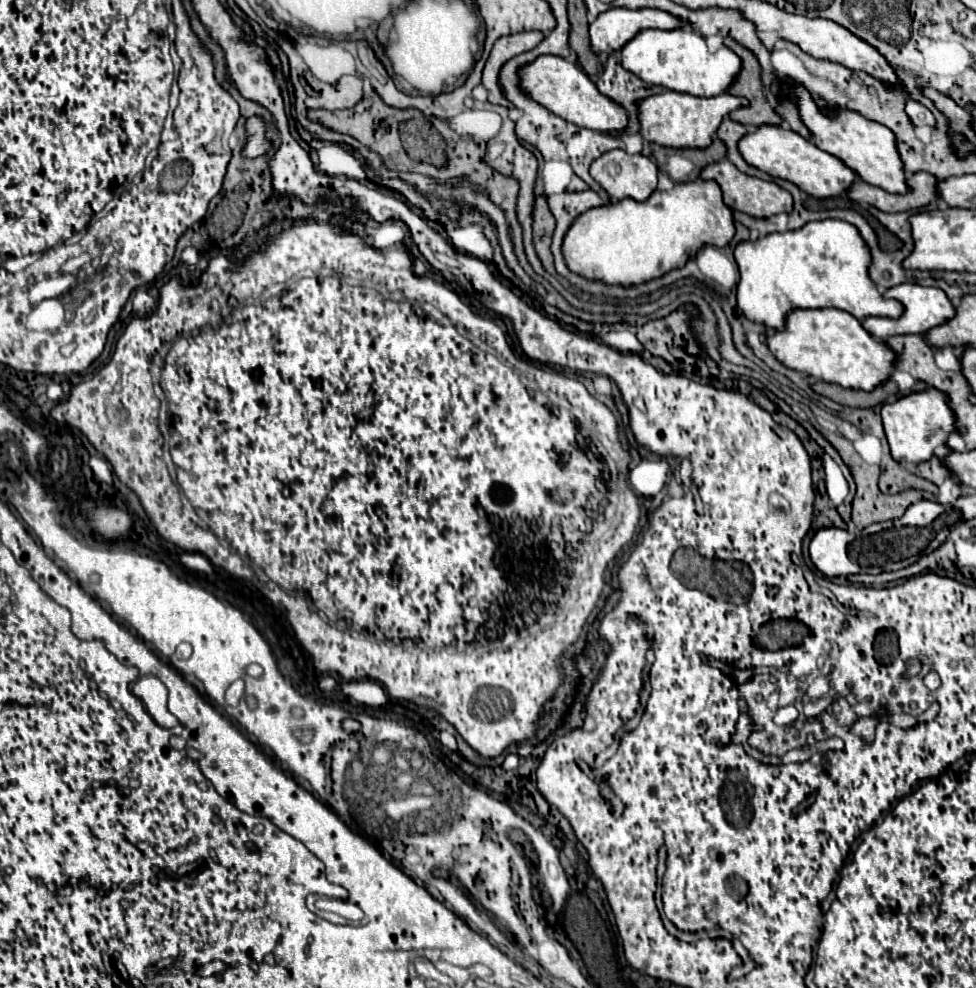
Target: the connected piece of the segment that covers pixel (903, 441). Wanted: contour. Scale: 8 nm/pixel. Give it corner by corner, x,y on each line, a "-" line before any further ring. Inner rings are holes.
924,390
924,392
914,392
906,398
894,400
892,404
882,406
882,422
884,422
884,432
890,444
890,454
896,462
910,462
910,464
920,464
928,462
932,456
936,456
938,446
946,446
946,440
952,432
956,432
956,416
952,412
952,424
950,424
950,406
948,406
948,396
940,390
-
938,428
940,432
932,438
926,440
926,434

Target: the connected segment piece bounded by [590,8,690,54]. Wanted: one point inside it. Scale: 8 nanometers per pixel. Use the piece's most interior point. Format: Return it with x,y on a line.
610,31

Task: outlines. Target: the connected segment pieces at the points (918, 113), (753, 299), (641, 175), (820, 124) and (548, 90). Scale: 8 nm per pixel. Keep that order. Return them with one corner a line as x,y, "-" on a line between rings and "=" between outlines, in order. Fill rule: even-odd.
912,98
906,100
904,112
908,114
908,118
910,118
910,122
912,122
914,126
922,126
922,124
928,124
928,126
932,126
932,128
936,126
934,114
932,114
924,104
920,104
920,102
912,100
=
846,220
808,222
798,230
774,232
754,242
740,242
734,258
740,270
736,288
738,308
748,320
768,330
784,330
788,312
796,308
838,308
858,320
868,316
898,318
904,312
898,300
888,300
878,292
868,276
872,264
870,248
860,230
=
610,150
602,154
598,160
592,162
590,174
608,192
612,202
620,202
624,198
634,198
642,202
656,190
656,184
658,184
658,166
644,154
630,156
624,150
=
798,86
798,90
794,90
794,94
790,94
790,98
794,98
794,102
798,102
802,120
814,134
814,142
820,150
834,154
836,158
846,162
846,166
850,166
860,176
860,180
864,180
872,186
878,186
878,188
882,188
886,192
894,192
894,194
904,194
906,190
910,190
906,184
904,162
900,158
900,152
896,146
896,136
892,130
860,116
858,112
850,112
850,110
838,110
832,116
824,116
818,110
818,106
814,104
810,92
802,86
=
562,56
536,58
536,62
522,68
520,78
522,78
522,88
538,104
542,104
544,108
554,112
556,116
560,116
580,128
596,130
602,134
618,134
620,130
624,130
628,126
626,110
618,102
614,102
612,98
600,94
600,90
586,76
586,72
578,64
574,64

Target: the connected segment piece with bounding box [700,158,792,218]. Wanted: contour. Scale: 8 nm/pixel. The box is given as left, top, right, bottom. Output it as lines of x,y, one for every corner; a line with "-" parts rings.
728,158
706,166
702,170
700,178
702,180
714,180
714,182
718,182
720,188
722,188
722,192
724,192
724,202
732,210
740,210
740,212
746,212
746,214
756,216
756,218
768,218
768,216
784,212
784,204
786,204
786,212
792,212
792,196
790,196
788,190
780,188
776,182
768,182
768,180
762,180
762,178
748,176
748,174
740,172

